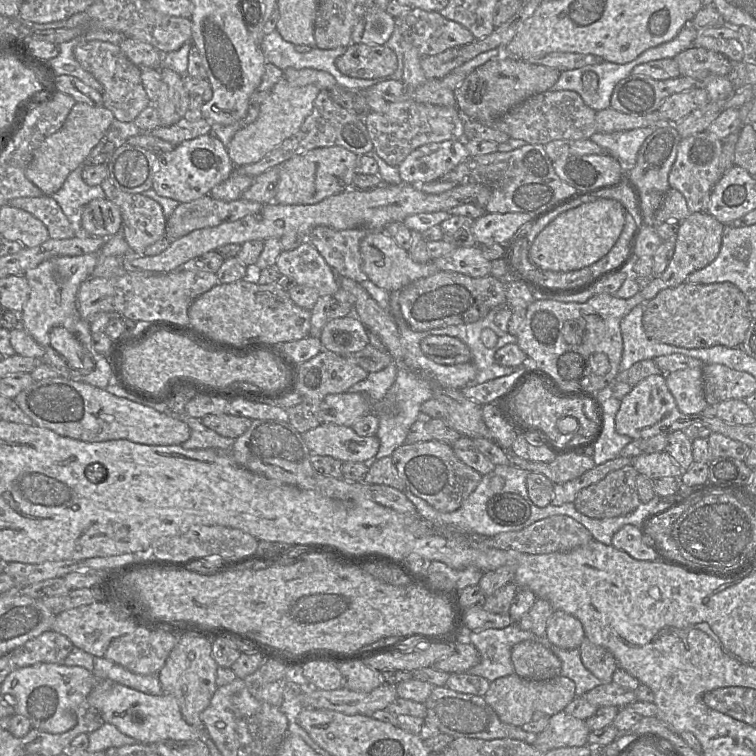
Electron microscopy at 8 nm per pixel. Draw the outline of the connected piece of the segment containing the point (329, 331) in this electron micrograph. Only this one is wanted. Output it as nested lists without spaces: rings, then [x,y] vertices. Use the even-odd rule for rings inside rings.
[[[352,312],[342,318],[329,319],[319,335],[323,349],[344,356],[362,350],[369,342],[367,329]]]

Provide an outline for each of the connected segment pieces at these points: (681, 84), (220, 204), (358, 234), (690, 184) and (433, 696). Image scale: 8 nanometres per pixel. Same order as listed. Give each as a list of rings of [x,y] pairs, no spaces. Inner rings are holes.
[[[630,74],[615,85],[610,107],[621,113],[641,116],[657,111],[670,95],[699,85],[687,76],[657,80],[643,74]]]
[[[205,195],[191,202],[180,203],[166,219],[165,237],[173,242],[190,232],[233,222],[247,215],[259,214],[263,204],[243,199],[230,202]]]
[[[317,226],[306,234],[306,240],[309,241],[323,256],[327,264],[333,269],[337,277],[347,277],[356,282],[363,282],[368,280],[367,275],[362,270],[362,258],[360,255],[359,245],[360,241],[369,234],[370,231],[383,231],[383,230],[370,230],[366,228],[354,228],[348,230],[335,230],[327,226]]]
[[[708,130],[682,138],[679,142],[668,181],[671,188],[678,190],[685,197],[690,213],[708,210],[711,192],[723,175],[721,171],[723,144],[722,140]]]
[[[434,686],[424,704],[427,709],[425,719],[442,733],[451,735],[455,739],[476,738],[492,740],[508,738],[510,724],[502,722],[482,696],[456,692],[446,686]]]

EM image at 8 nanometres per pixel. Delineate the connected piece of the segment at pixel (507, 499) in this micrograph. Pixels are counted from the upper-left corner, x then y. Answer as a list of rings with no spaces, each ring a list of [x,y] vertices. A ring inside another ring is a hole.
[[[514,493],[495,495],[488,502],[488,514],[498,524],[518,526],[526,523],[534,503]]]

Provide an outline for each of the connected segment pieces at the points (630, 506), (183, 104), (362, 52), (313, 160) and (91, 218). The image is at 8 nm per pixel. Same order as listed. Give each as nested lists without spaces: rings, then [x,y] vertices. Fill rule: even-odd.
[[[633,465],[610,472],[602,480],[582,489],[573,503],[580,513],[593,519],[625,516],[641,503],[637,476]]]
[[[160,70],[161,83],[155,103],[160,126],[170,126],[182,119],[189,109],[189,94],[183,84],[183,77],[177,72]]]
[[[354,43],[335,61],[338,70],[352,78],[372,79],[392,75],[397,56],[386,45]]]
[[[323,147],[291,157],[279,165],[279,183],[273,203],[281,205],[316,204],[353,187],[360,156],[341,147]]]
[[[107,198],[91,200],[82,212],[82,227],[90,236],[114,236],[120,230],[121,223],[119,208]]]

